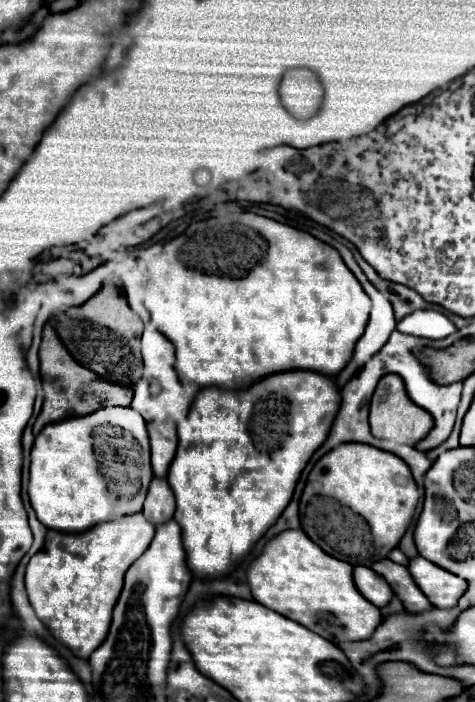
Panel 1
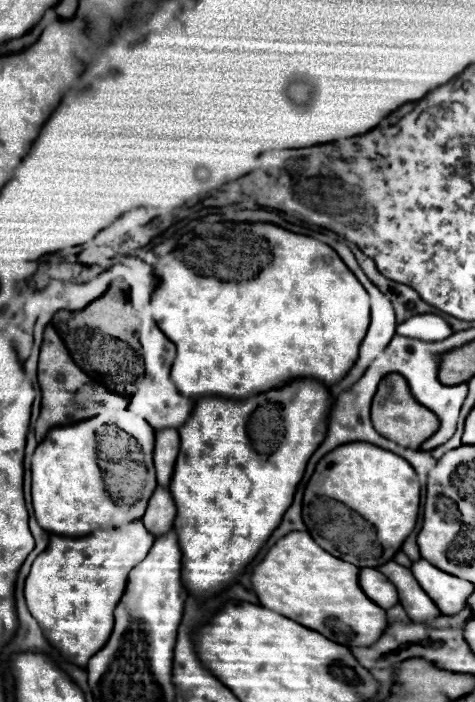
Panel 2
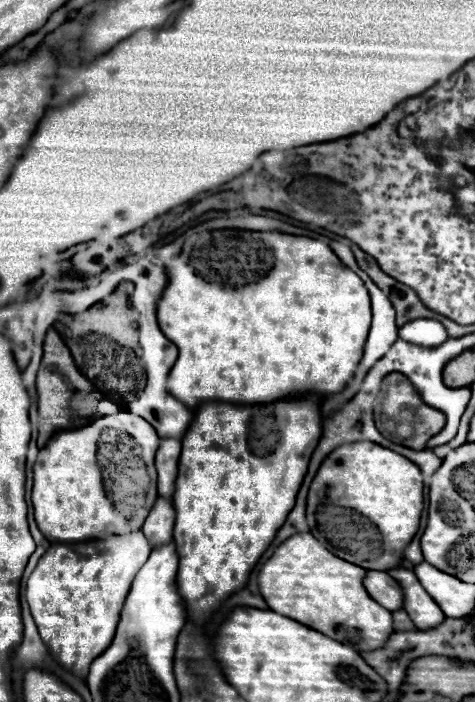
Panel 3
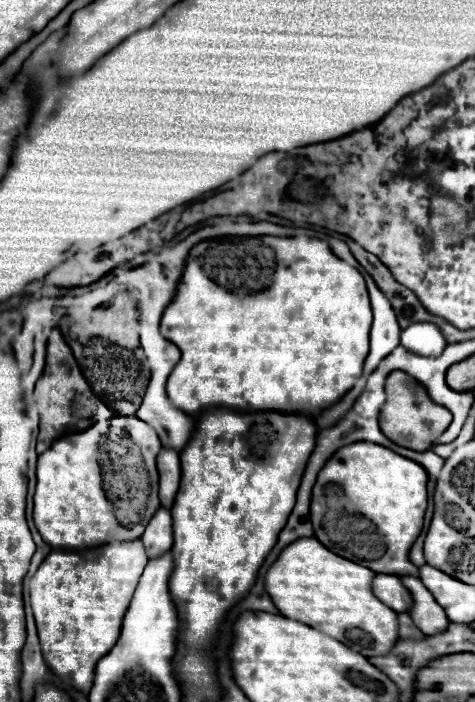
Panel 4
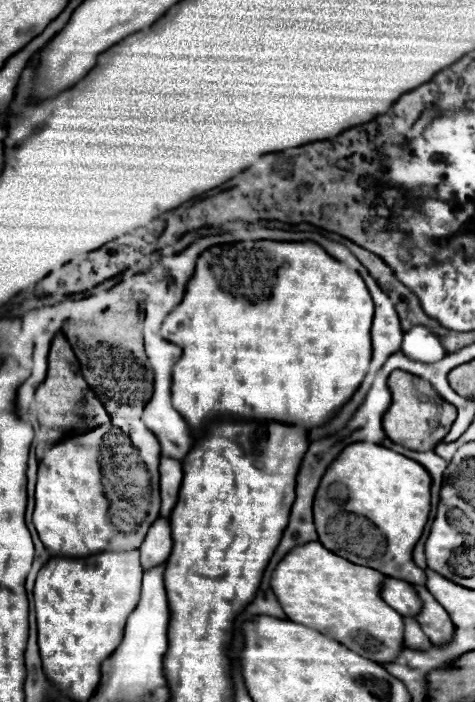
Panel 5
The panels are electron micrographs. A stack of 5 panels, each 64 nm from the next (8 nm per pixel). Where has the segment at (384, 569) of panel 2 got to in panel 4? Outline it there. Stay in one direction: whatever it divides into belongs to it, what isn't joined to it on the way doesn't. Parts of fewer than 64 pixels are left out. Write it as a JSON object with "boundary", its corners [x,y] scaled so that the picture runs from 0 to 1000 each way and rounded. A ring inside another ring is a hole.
{"boundary":[[[838,821],[846,826],[846,832],[859,838],[863,849],[867,849],[867,866],[863,866],[863,877],[872,883],[872,889],[893,900],[893,903],[922,903],[926,897],[935,897],[935,892],[943,892],[943,880],[935,866],[926,866],[926,860],[909,852],[909,846],[888,835],[888,829],[872,821]]]}

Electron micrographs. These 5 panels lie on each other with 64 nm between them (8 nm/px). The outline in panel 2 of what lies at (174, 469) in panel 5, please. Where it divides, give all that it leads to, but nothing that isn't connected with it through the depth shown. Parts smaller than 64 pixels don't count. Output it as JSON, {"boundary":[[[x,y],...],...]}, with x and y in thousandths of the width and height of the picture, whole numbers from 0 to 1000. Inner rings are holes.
{"boundary":[[[366,610],[324,613],[324,667],[333,689],[345,695],[354,695],[354,687],[362,681],[362,664],[371,658],[375,638],[379,638],[375,613]]]}

